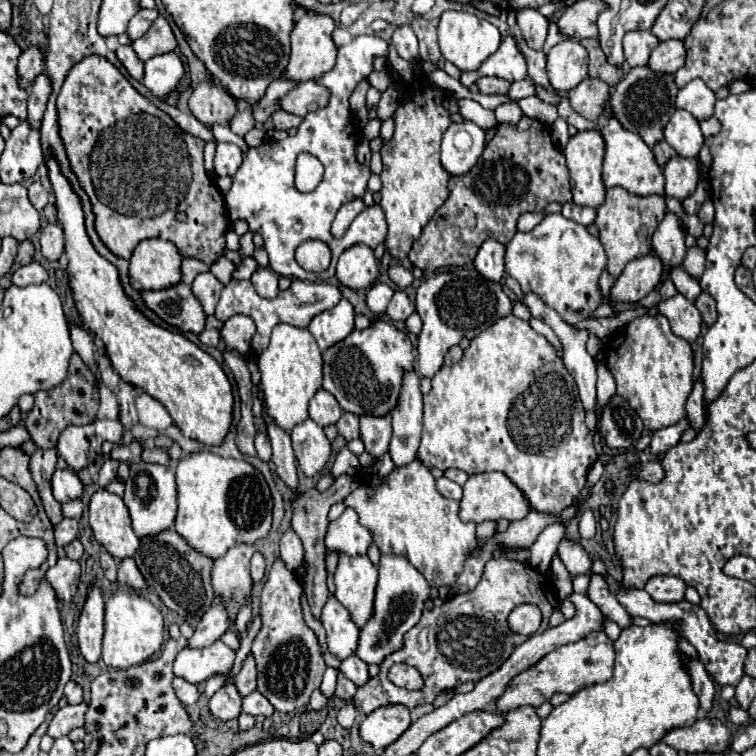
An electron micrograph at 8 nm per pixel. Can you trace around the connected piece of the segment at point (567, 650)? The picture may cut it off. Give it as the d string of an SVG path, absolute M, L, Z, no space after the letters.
M591 632L591 636L575 642L565 644L547 656L543 656L537 664L523 670L521 674L513 676L505 688L505 692L497 698L495 706L501 714L507 714L509 710L521 708L521 706L533 706L539 708L543 702L551 700L553 694L575 694L587 684L599 684L613 676L613 660L615 660L615 648L613 640L607 638L605 632Z

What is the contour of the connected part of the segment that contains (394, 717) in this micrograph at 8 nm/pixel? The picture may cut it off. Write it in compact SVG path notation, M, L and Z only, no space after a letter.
M403 704L377 708L361 720L361 738L373 748L387 748L411 726L409 710Z

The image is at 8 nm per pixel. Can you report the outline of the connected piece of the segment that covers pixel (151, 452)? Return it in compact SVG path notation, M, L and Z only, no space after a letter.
M145 448L143 460L145 462L157 462L157 464L163 464L163 466L171 466L173 464L169 454L167 454L167 450L163 450L163 448Z

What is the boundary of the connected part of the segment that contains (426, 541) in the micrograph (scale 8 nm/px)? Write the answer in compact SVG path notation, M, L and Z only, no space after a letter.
M419 460L395 468L379 488L373 488L371 480L363 480L344 503L355 508L365 528L371 528L381 552L403 552L435 588L453 586L463 562L477 548L475 522L461 522L459 504L437 492L433 474Z

